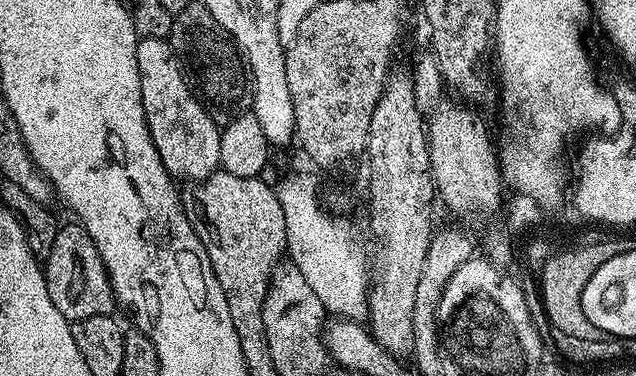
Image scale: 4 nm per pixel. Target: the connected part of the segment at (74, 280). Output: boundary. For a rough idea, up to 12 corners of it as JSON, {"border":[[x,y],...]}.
{"border":[[59,225],[43,265],[68,323],[117,309],[82,225]]}

